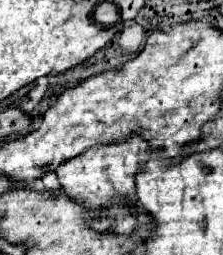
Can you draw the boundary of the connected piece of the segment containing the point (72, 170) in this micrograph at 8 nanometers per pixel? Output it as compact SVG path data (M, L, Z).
M131 134L125 142L111 142L111 144L95 144L81 152L79 156L65 160L55 170L61 188L75 200L85 202L91 210L107 208L109 212L101 216L101 220L93 220L91 228L95 230L111 230L129 234L135 228L135 216L127 208L127 202L135 202L135 174L147 162L149 144L139 134Z

